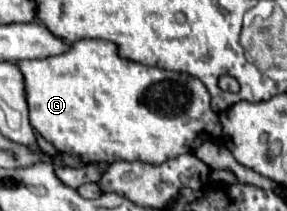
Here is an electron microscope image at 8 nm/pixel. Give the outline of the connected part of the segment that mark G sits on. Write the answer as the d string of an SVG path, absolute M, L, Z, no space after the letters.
M82 39L76 41L68 53L46 59L18 61L18 67L26 79L32 127L46 141L50 141L56 151L80 155L84 163L112 163L124 159L158 165L174 159L176 155L194 153L204 141L220 135L218 113L212 111L210 93L204 93L204 83L200 79L188 73L182 75L124 59L118 55L116 43L102 39Z

